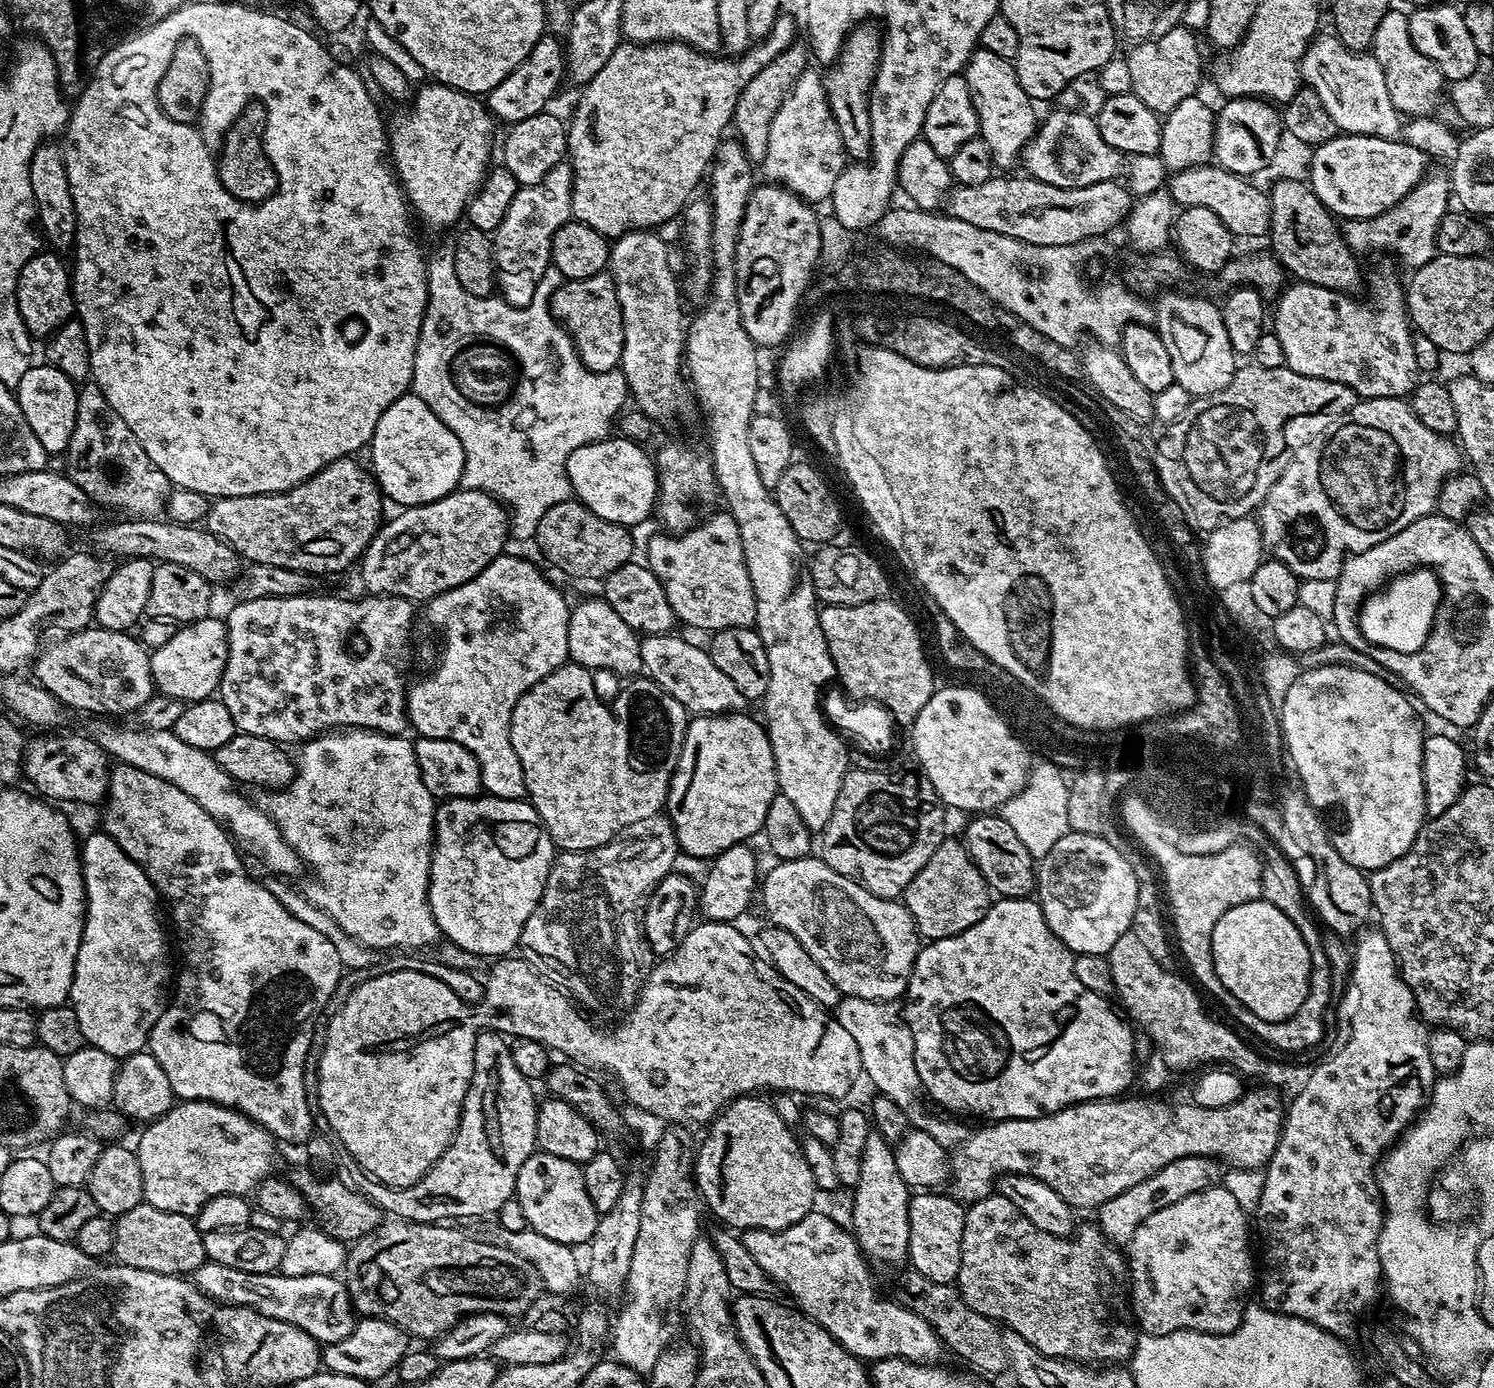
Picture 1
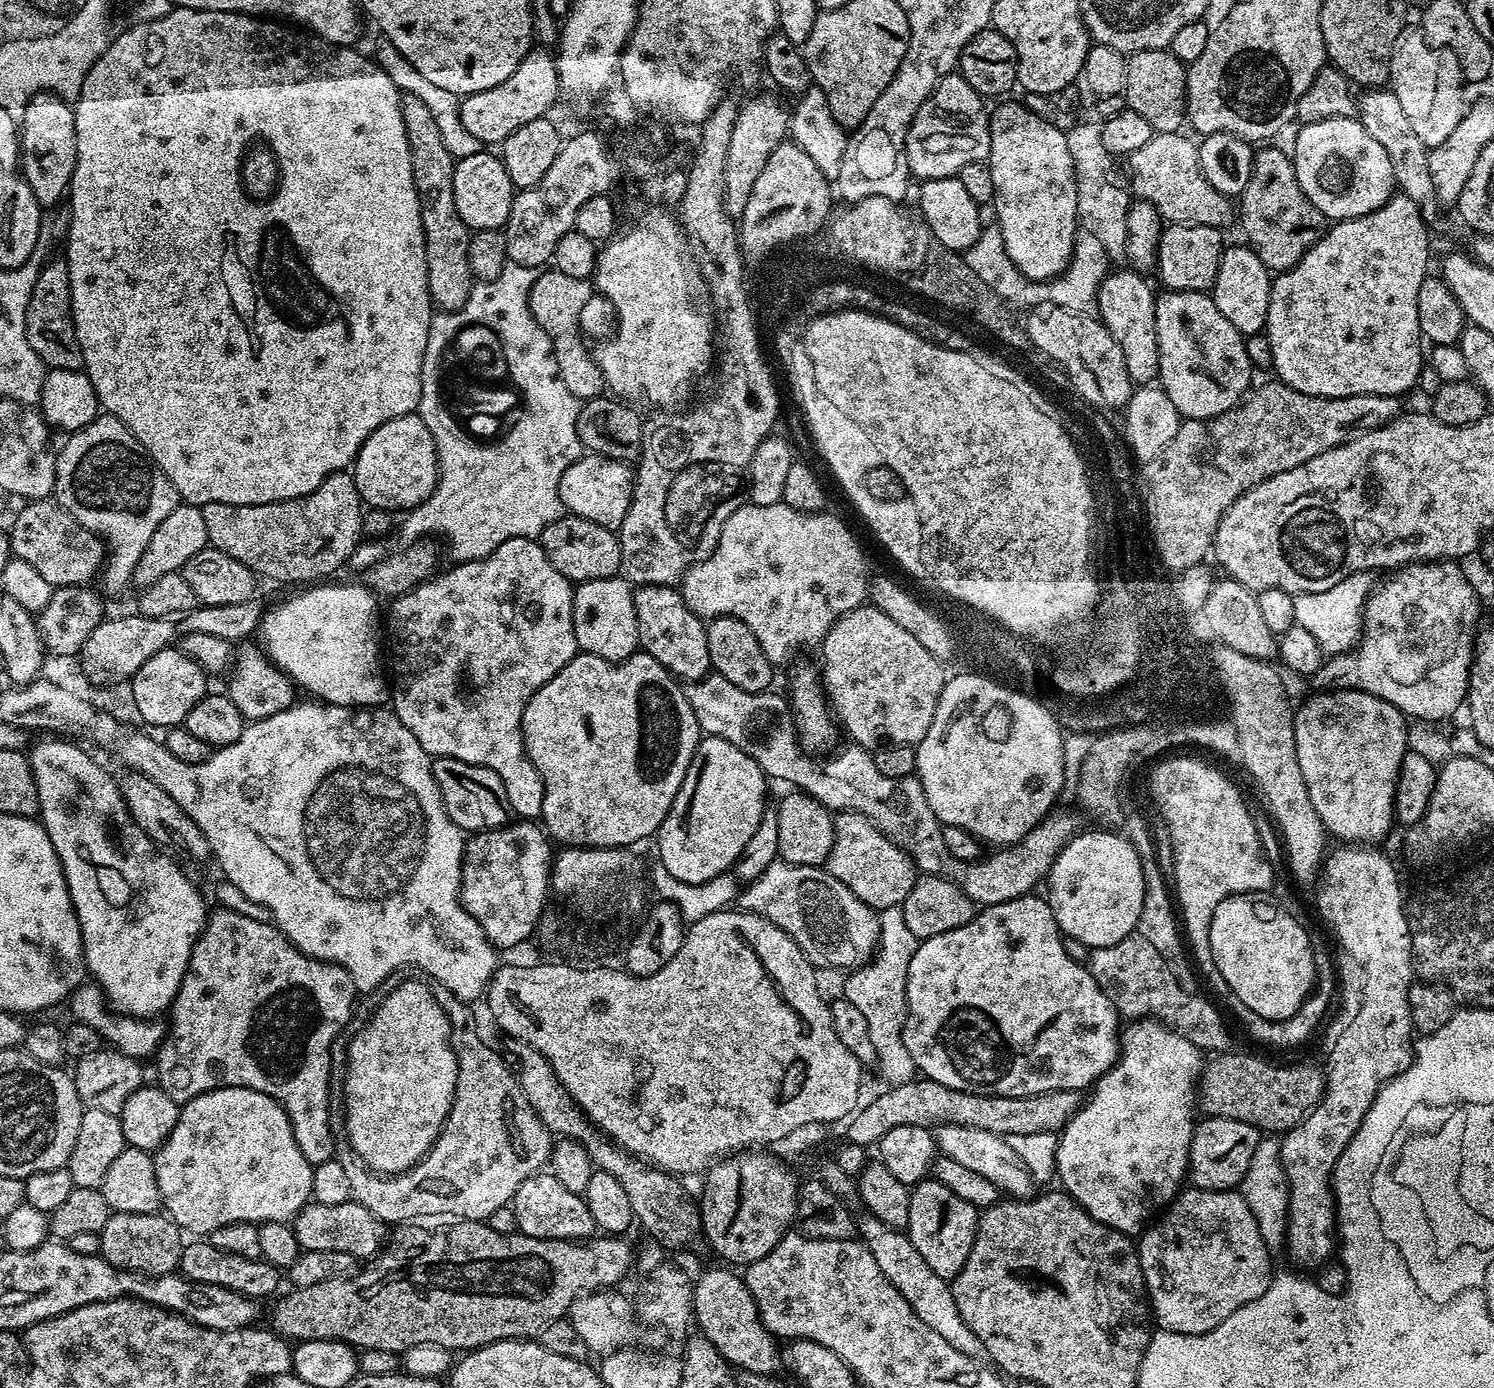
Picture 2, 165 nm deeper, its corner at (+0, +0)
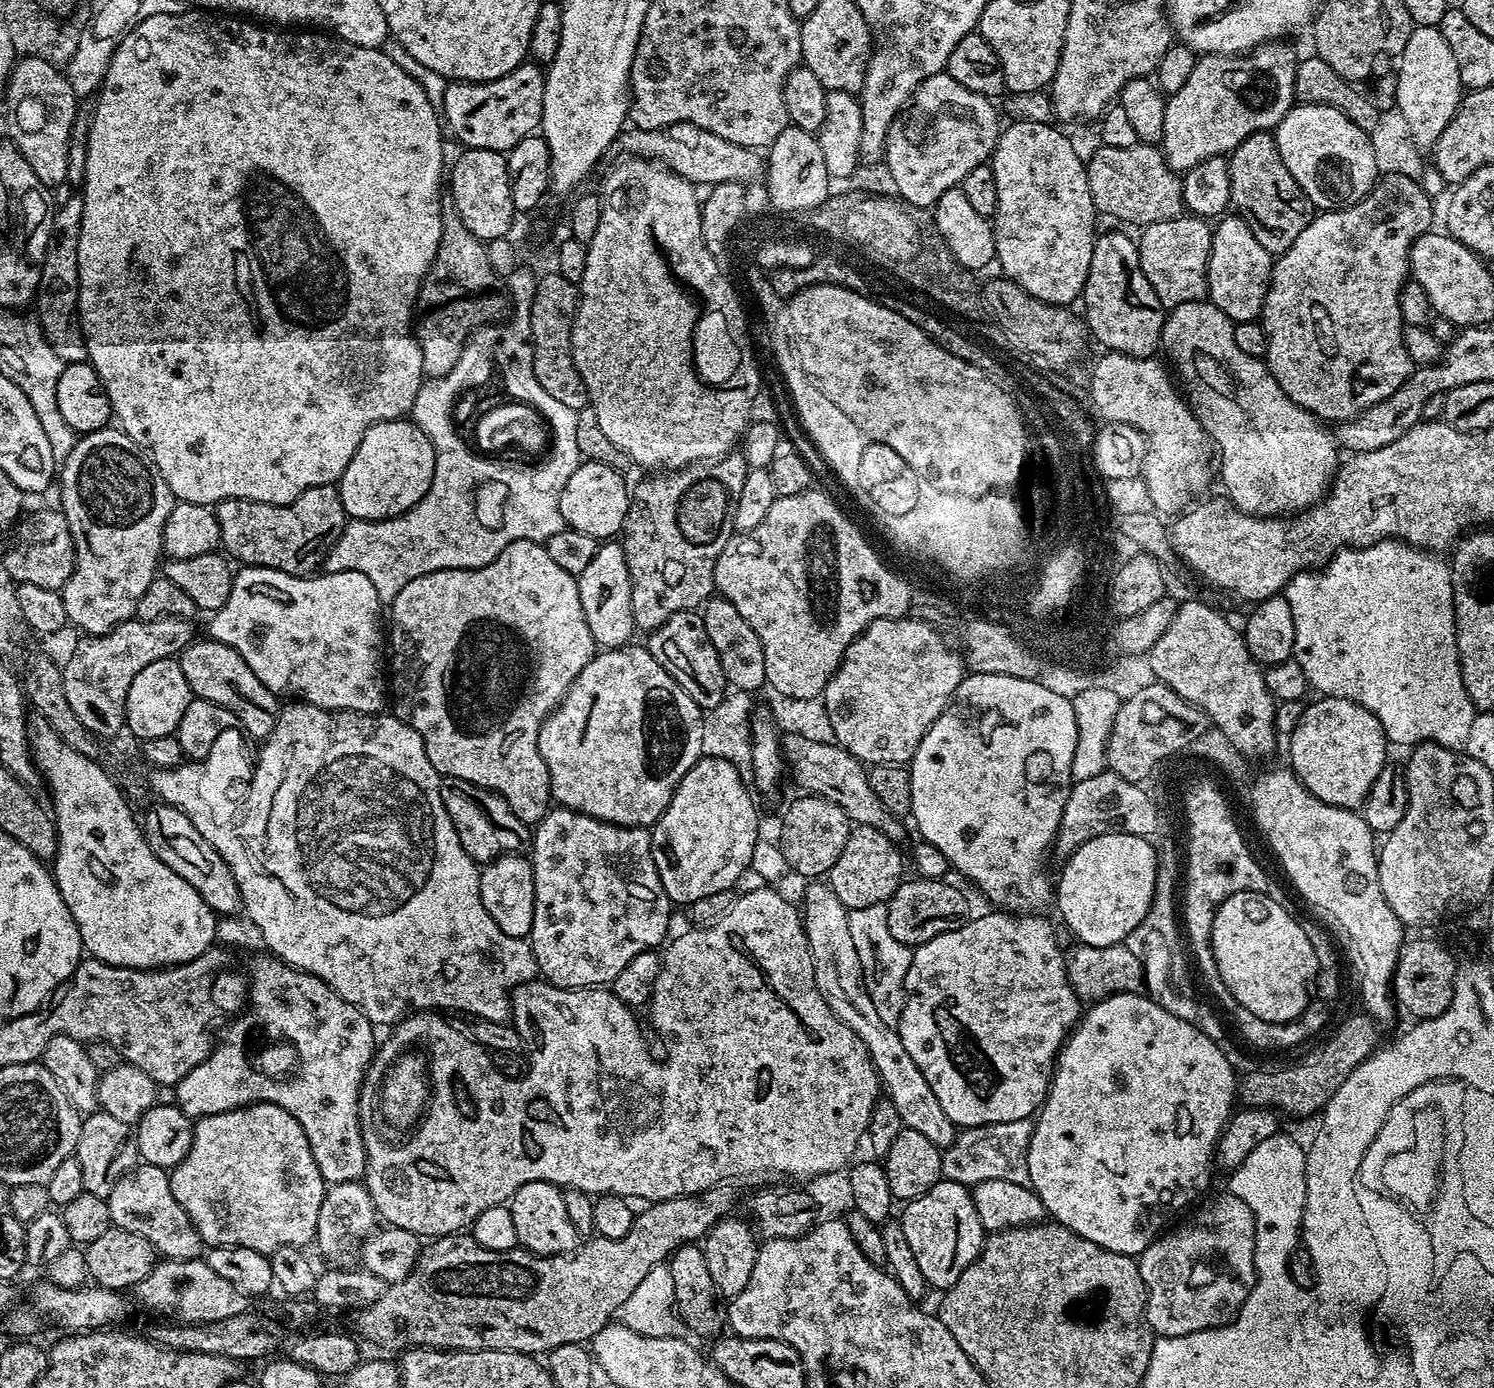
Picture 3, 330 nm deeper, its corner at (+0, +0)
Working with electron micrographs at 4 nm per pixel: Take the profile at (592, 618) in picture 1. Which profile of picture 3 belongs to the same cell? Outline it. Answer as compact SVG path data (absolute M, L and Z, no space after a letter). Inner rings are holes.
M601 543L590 566L580 572L576 585L578 598L582 602L582 614L586 616L586 626L590 626L590 634L596 645L604 650L627 645L636 623L632 613L632 579L626 566L623 543Z

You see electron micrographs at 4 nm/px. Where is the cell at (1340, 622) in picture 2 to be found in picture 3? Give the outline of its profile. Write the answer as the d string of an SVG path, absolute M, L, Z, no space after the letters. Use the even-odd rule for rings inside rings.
M1380 540L1370 547L1339 550L1320 573L1305 570L1292 576L1282 590L1282 595L1290 608L1293 621L1294 659L1302 666L1309 685L1313 689L1317 688L1320 691L1317 693L1321 697L1337 696L1346 698L1351 704L1360 704L1367 712L1374 714L1377 725L1391 743L1393 740L1396 744L1415 746L1428 741L1441 744L1442 747L1460 750L1465 747L1467 735L1470 734L1471 724L1478 715L1478 710L1473 707L1466 694L1466 688L1462 686L1460 659L1456 645L1456 609L1453 606L1452 575L1449 565L1441 560L1443 560L1441 557L1426 550L1414 548L1403 541Z

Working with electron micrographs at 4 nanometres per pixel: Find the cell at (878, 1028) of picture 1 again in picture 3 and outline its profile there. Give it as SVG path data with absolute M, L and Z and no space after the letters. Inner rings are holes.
M882 904L854 908L848 913L850 934L854 938L854 946L858 950L860 965L864 971L864 985L870 994L870 1002L874 1002L874 1010L878 1010L882 1022L893 1026L899 1025L900 1015L904 1009L904 983L910 970L913 949L907 944L898 942L894 934L886 926L887 907Z

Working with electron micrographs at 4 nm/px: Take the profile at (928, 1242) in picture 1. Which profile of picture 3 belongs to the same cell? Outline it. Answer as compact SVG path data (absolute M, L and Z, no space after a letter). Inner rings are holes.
M941 1178L935 1186L926 1190L926 1194L907 1201L903 1208L904 1216L901 1215L899 1221L906 1234L906 1242L910 1242L910 1251L918 1261L918 1270L926 1274L928 1283L933 1289L946 1290L954 1282L958 1282L962 1270L969 1268L984 1249L986 1233L982 1226L982 1218L978 1218L978 1210L972 1201L971 1191L963 1184Z

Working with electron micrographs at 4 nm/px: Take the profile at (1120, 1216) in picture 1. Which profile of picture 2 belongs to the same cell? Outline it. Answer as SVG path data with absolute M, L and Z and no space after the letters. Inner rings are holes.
M1209 1116L1196 1125L1196 1132L1190 1142L1188 1155L1188 1176L1197 1188L1210 1190L1232 1190L1244 1179L1246 1170L1250 1170L1250 1158L1258 1150L1262 1138L1260 1129L1234 1118Z

